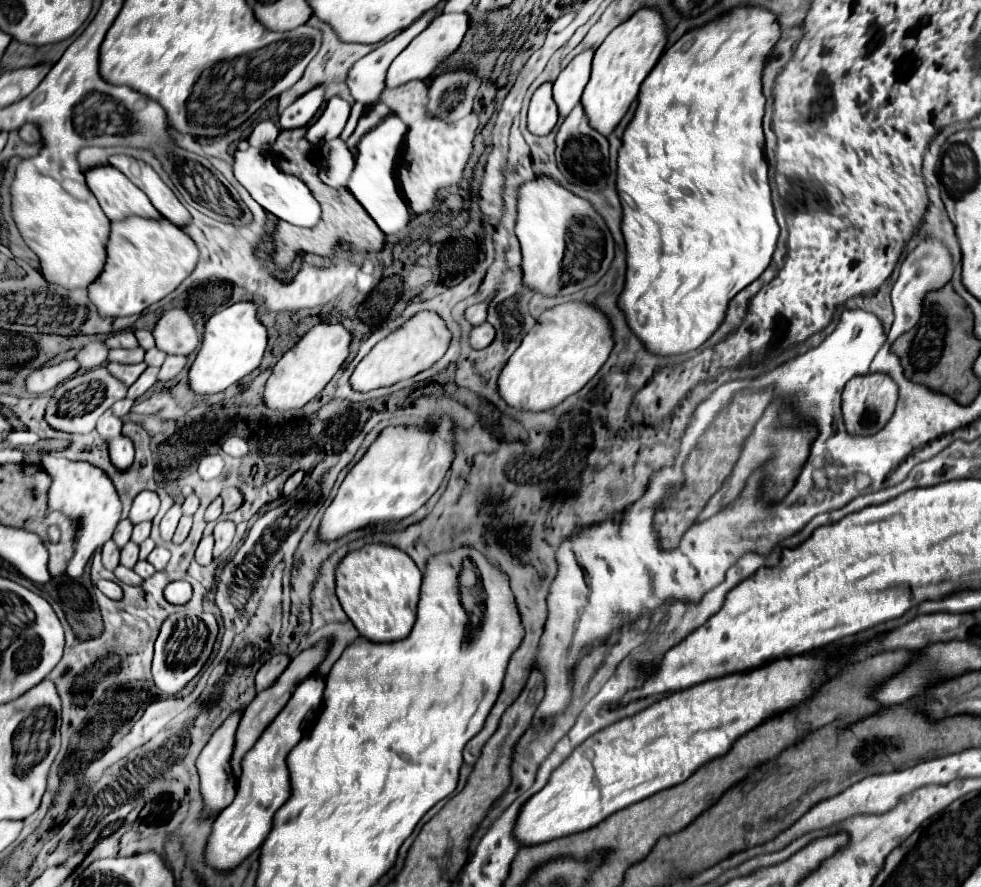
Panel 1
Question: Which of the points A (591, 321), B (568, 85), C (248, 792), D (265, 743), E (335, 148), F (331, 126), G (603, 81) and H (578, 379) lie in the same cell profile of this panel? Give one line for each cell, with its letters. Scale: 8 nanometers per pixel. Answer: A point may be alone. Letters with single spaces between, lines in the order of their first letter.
A H
B
C D
E
F
G

